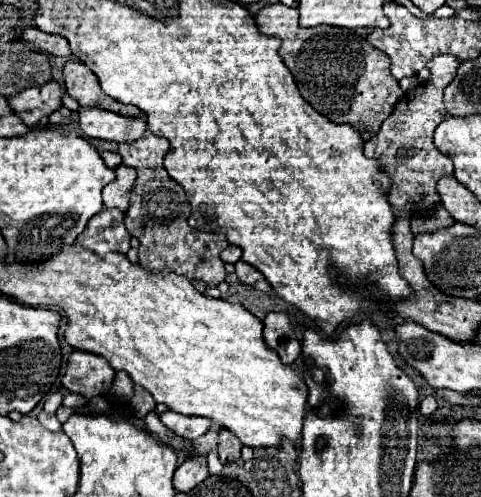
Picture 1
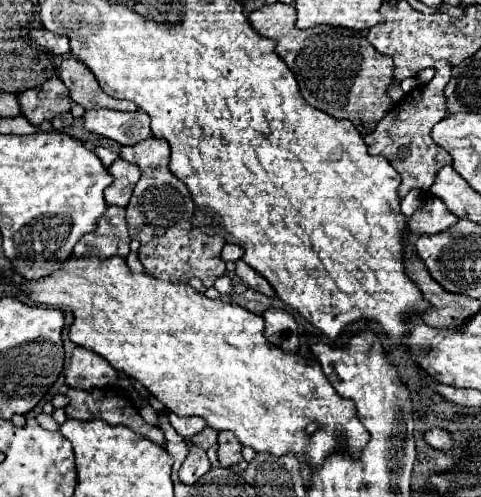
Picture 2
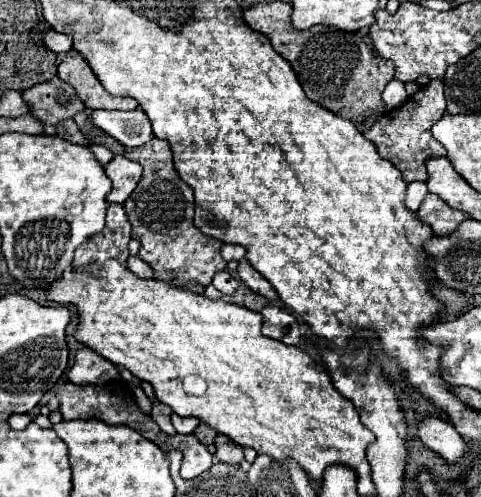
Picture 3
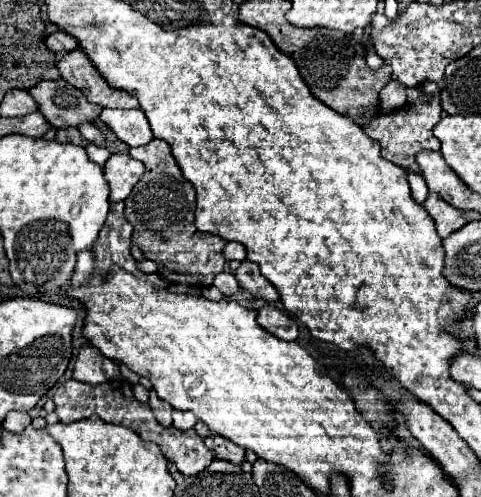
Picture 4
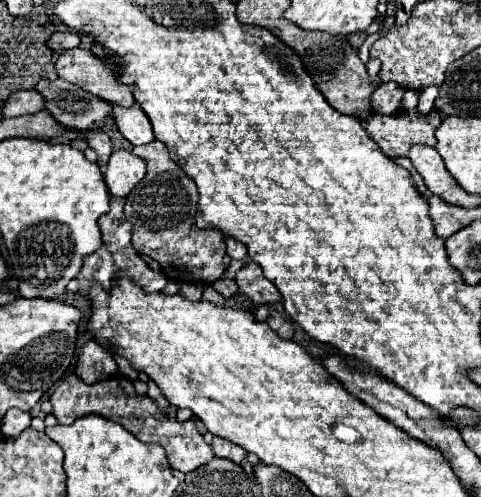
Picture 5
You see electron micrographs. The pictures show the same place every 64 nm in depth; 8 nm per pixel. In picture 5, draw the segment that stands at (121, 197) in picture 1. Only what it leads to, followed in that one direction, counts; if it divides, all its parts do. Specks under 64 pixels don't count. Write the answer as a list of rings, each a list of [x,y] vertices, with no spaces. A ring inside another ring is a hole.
[[[128,150],[112,152],[106,170],[106,186],[112,196],[126,196],[146,174],[146,164]]]

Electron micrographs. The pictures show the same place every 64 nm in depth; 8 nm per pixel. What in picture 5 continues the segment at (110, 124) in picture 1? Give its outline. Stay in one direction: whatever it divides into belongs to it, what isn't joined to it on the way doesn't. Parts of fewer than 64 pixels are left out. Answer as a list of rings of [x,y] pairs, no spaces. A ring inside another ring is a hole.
[[[116,106],[112,110],[114,118],[116,118],[116,124],[118,124],[118,130],[122,132],[122,136],[126,140],[130,140],[134,146],[138,144],[148,144],[154,138],[154,132],[152,132],[152,124],[148,124],[148,116],[144,116],[144,110],[142,108],[120,108]]]

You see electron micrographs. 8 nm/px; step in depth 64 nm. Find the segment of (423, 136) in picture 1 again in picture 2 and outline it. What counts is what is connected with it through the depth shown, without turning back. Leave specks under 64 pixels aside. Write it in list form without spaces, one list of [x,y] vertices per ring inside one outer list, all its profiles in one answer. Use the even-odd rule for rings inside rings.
[[[440,60],[440,62],[436,62],[434,70],[436,70],[436,74],[428,84],[418,86],[416,90],[406,94],[408,98],[404,102],[400,102],[398,106],[394,106],[392,112],[388,112],[388,116],[384,116],[384,120],[380,120],[380,124],[376,126],[374,132],[364,136],[364,140],[370,148],[370,154],[384,156],[392,164],[392,168],[400,172],[400,176],[402,176],[402,186],[398,192],[400,198],[404,198],[404,194],[410,188],[420,188],[422,192],[428,192],[438,168],[444,164],[452,164],[452,158],[448,156],[448,152],[444,152],[444,148],[440,148],[430,136],[432,126],[436,122],[440,122],[442,118],[446,118],[444,86],[450,80],[452,68],[446,60]],[[396,158],[400,162],[396,162]]]

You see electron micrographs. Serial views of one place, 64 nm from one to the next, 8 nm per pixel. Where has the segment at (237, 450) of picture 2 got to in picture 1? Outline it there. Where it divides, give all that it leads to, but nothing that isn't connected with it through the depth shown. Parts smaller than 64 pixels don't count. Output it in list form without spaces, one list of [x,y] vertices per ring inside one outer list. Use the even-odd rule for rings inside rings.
[[[218,430],[218,456],[220,456],[220,462],[222,464],[232,464],[232,462],[238,462],[240,460],[240,448],[242,448],[242,442],[230,432],[230,430]]]

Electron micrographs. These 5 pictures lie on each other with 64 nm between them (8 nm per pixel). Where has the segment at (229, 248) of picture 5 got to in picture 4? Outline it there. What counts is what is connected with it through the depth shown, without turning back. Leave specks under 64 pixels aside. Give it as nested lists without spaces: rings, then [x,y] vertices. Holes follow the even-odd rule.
[[[226,242],[222,254],[226,260],[246,260],[246,248],[240,242]]]

